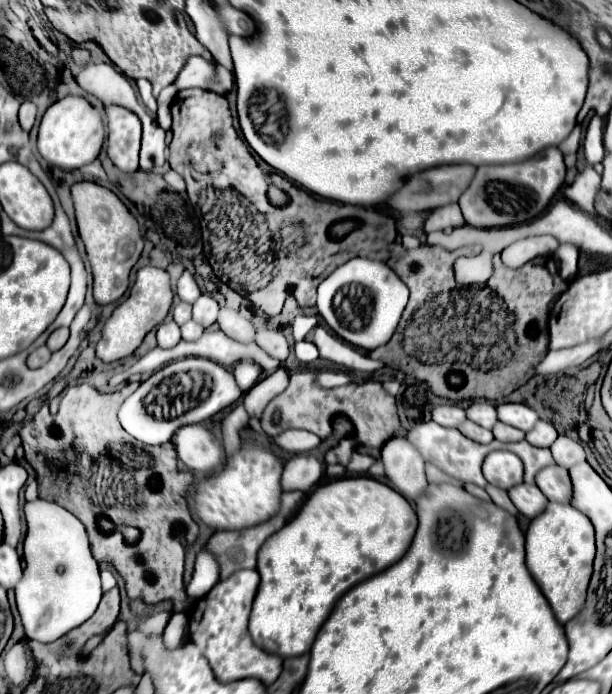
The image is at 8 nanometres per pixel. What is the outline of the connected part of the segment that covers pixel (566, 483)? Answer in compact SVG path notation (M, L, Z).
M550 465L544 467L538 475L536 475L536 485L540 487L540 491L556 503L570 503L572 499L572 481L570 475L564 467L560 465Z

